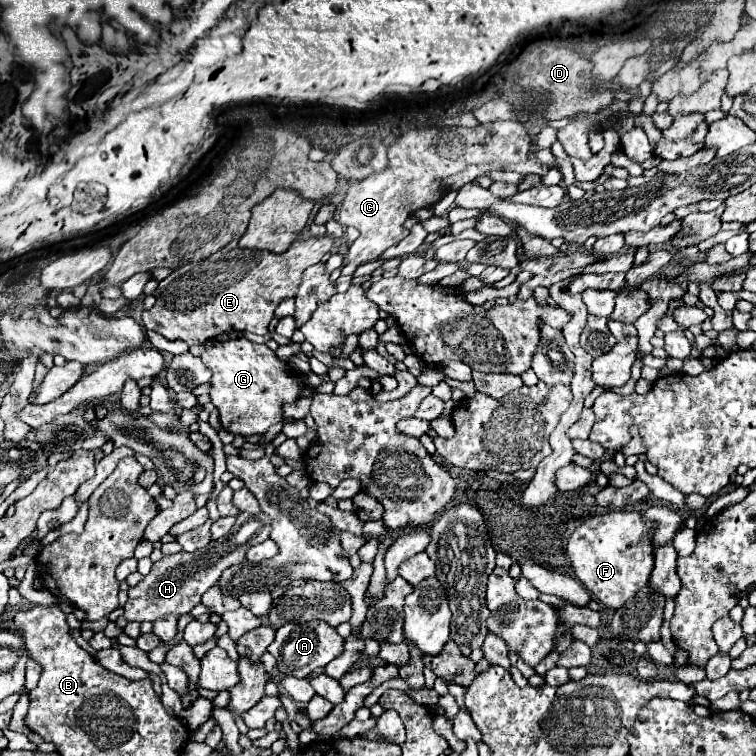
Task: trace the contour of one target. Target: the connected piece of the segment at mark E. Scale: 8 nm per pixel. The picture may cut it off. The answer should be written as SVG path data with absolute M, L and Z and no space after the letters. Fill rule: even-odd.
M333 237L297 239L283 255L251 249L221 249L199 263L187 263L175 269L167 279L159 281L155 291L155 305L141 315L146 329L159 333L165 339L187 341L199 345L221 333L269 333L269 321L275 307L285 297L295 297L301 273L309 265L323 259L333 249Z

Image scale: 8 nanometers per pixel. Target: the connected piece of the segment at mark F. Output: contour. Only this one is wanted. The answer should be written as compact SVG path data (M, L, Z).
M611 511L587 519L569 537L567 555L577 579L605 607L619 609L647 585L653 569L653 545L649 539L649 529L653 527L637 511Z

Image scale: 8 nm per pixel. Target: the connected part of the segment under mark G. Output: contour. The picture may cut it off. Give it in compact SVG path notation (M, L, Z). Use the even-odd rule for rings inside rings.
M243 337L205 349L201 359L213 371L211 401L219 409L222 426L234 435L247 437L265 433L271 425L281 421L283 405L295 403L305 389L301 373L295 373L267 345L257 345Z

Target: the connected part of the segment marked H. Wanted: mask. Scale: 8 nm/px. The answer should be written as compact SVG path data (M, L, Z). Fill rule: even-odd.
M259 513L259 517L255 519L253 525L257 525L255 533L251 539L247 539L245 543L239 543L235 545L233 543L233 535L235 531L231 531L229 535L225 535L223 539L217 539L217 541L211 541L205 549L197 549L197 553L187 553L187 551L181 551L177 555L169 555L169 557L163 557L161 561L153 563L151 567L151 573L143 577L143 581L135 587L129 587L129 601L125 603L125 617L127 621L155 621L167 613L173 613L173 615L183 615L183 613L189 613L199 601L201 601L201 595L213 587L219 579L219 575L231 567L231 565L237 565L245 559L245 553L249 551L249 547L257 545L257 543L263 543L265 539L269 539L269 517L265 513Z

